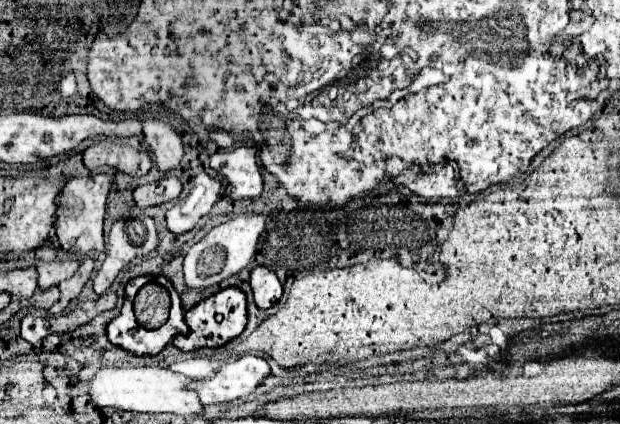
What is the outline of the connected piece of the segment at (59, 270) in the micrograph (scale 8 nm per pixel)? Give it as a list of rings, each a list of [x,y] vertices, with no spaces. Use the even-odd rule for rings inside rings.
[[[63,260],[63,262],[39,262],[39,290],[47,290],[51,286],[59,286],[61,280],[71,278],[79,268],[77,260]]]

